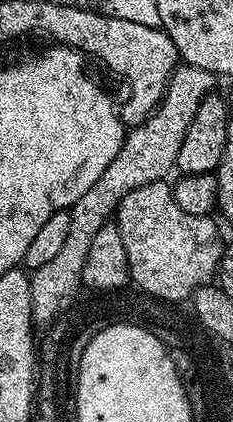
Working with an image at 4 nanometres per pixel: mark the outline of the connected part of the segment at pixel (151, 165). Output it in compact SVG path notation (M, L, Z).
M186 64L176 66L163 99L159 101L159 109L126 131L123 146L117 156L113 156L113 164L101 172L101 180L97 180L97 184L93 184L93 188L89 188L81 200L72 204L69 233L63 247L54 254L53 260L49 260L49 264L41 264L41 268L30 271L31 316L36 323L55 322L72 301L70 298L81 290L89 248L97 232L101 232L101 228L114 219L121 200L125 200L133 188L145 188L145 184L164 181L168 177L167 173L176 169L177 152L181 152L185 132L189 132L189 124L193 124L193 116L199 105L216 89L215 82L216 75L210 74L205 68L193 68Z

